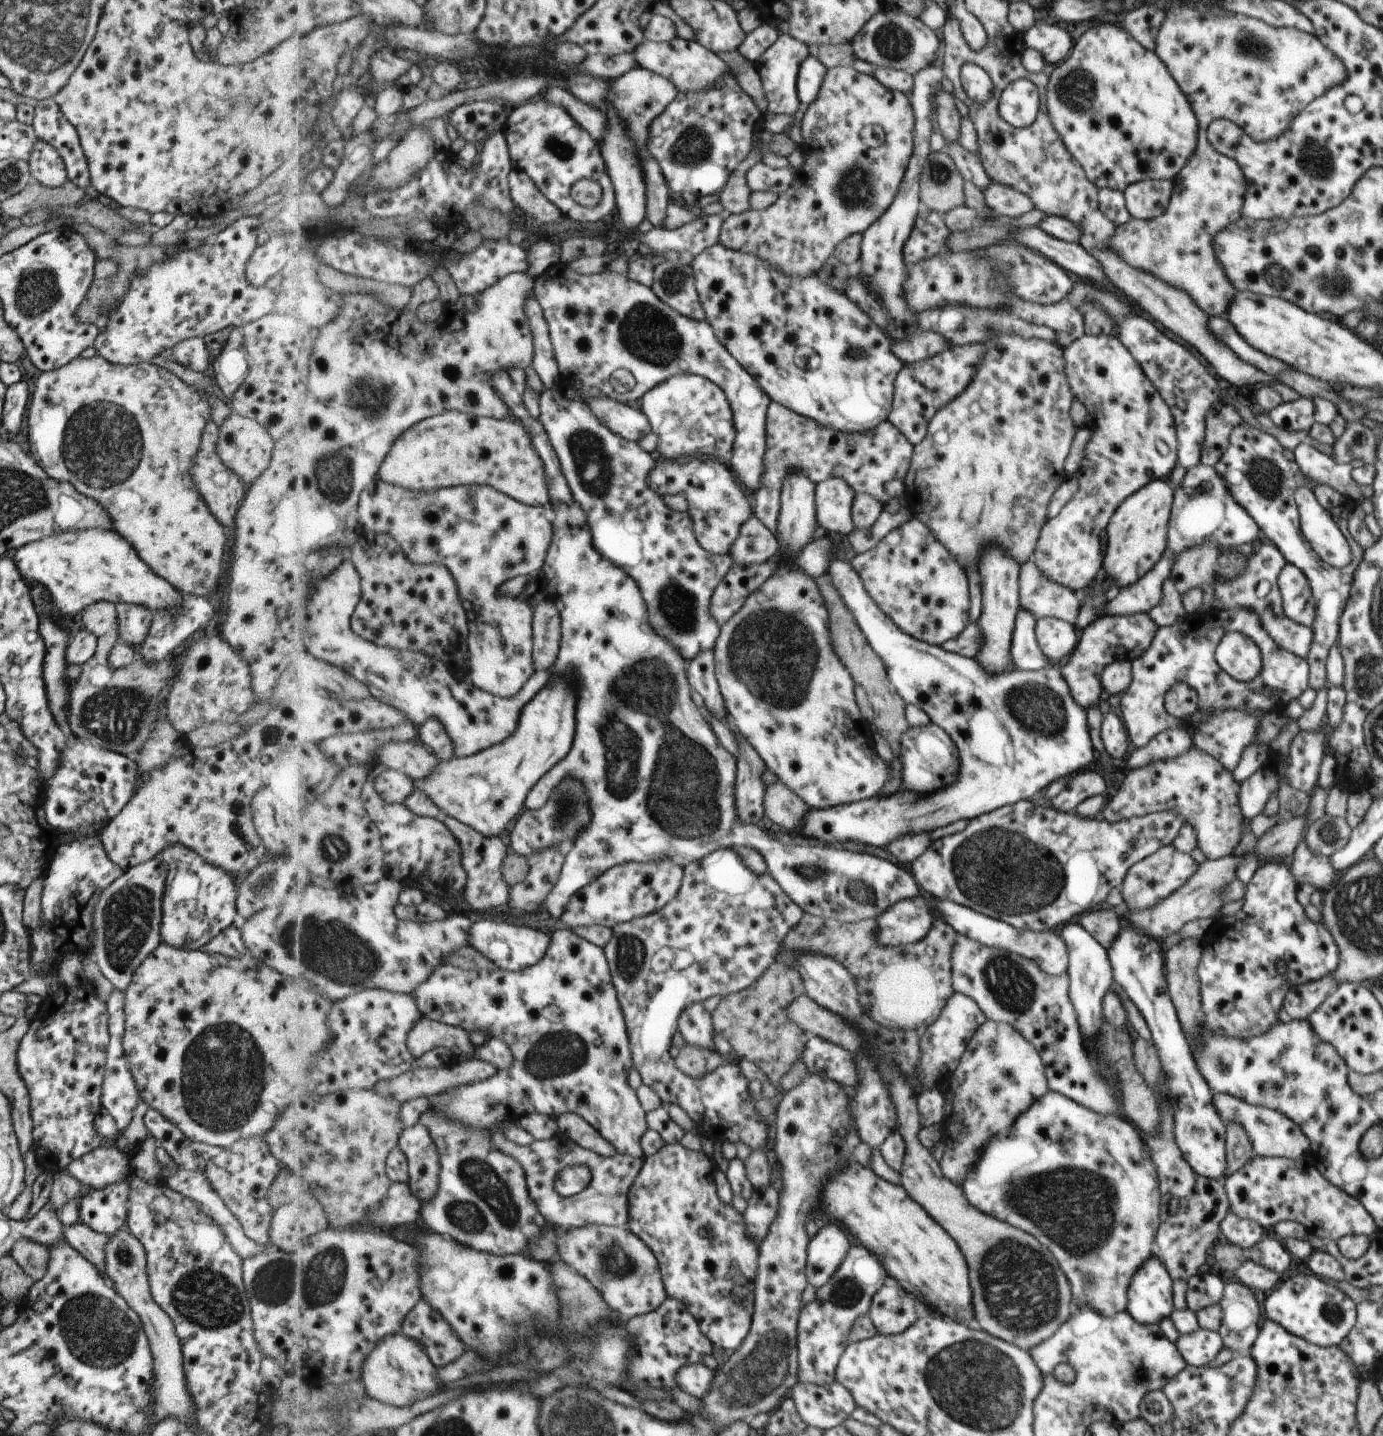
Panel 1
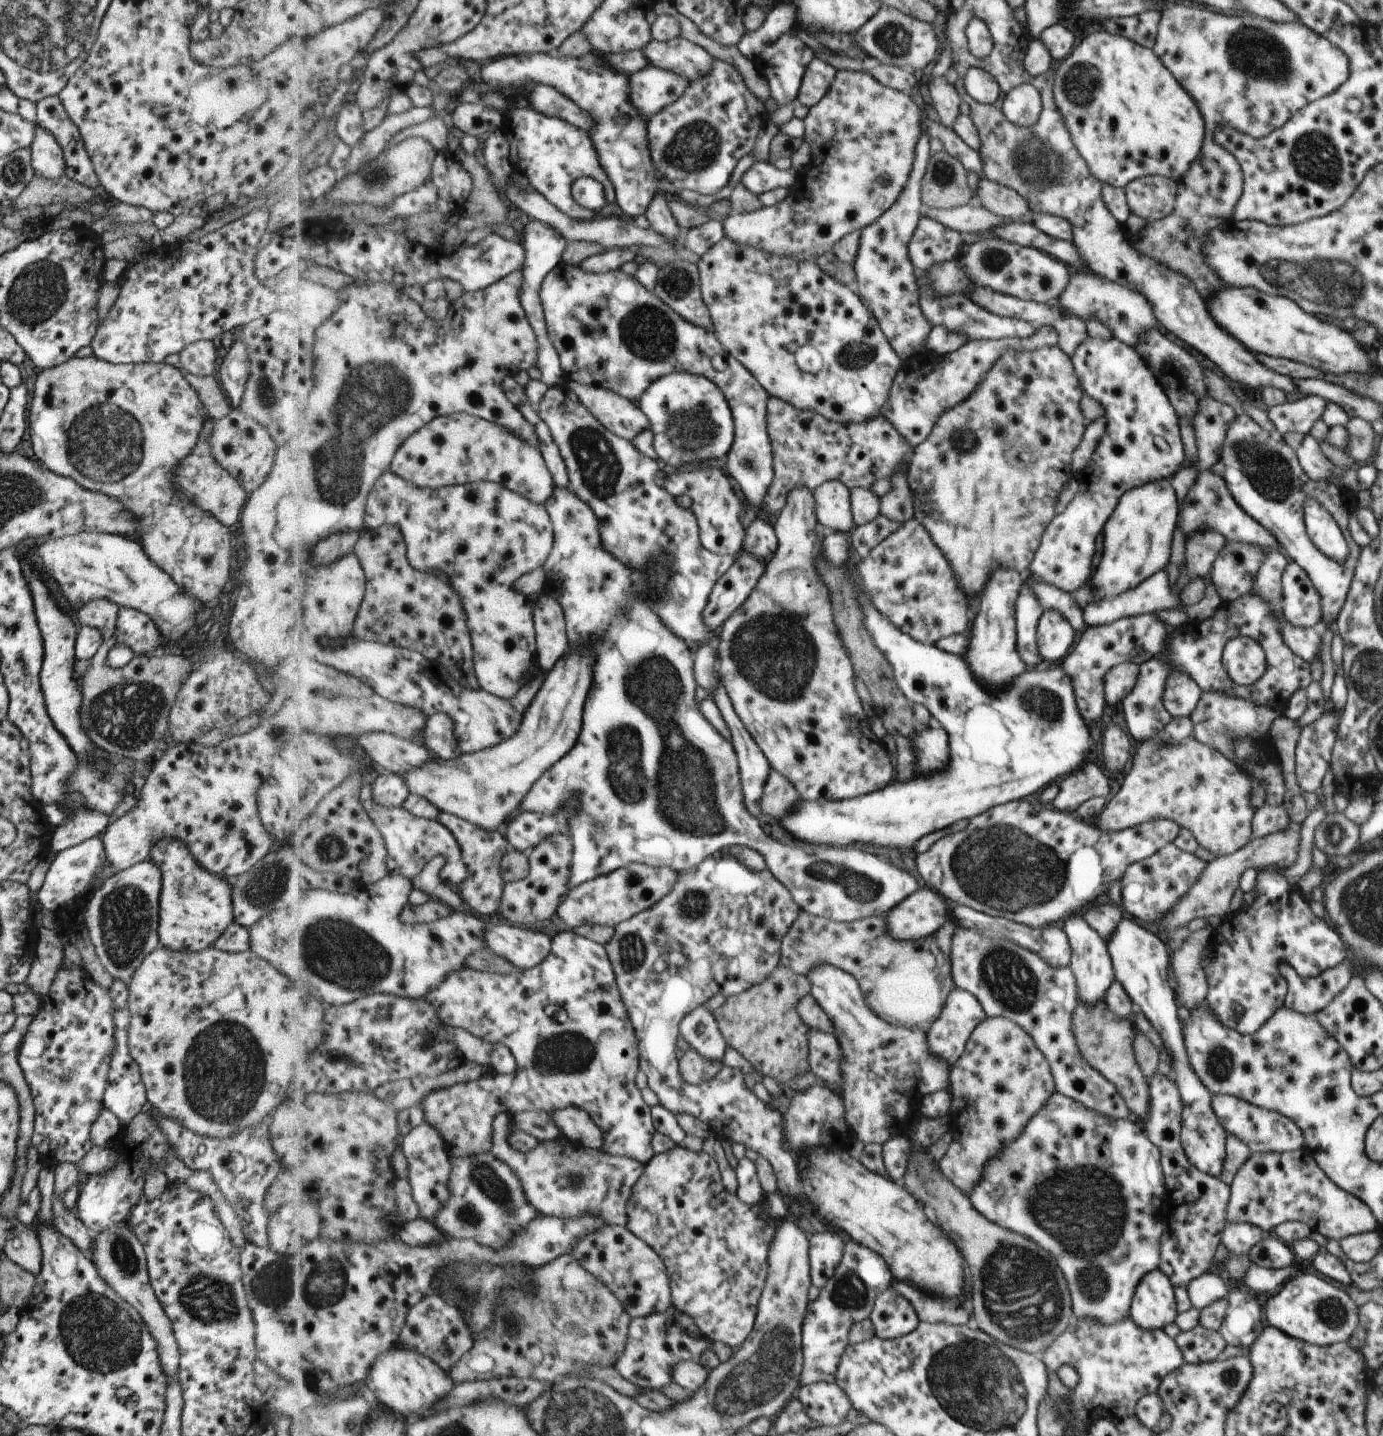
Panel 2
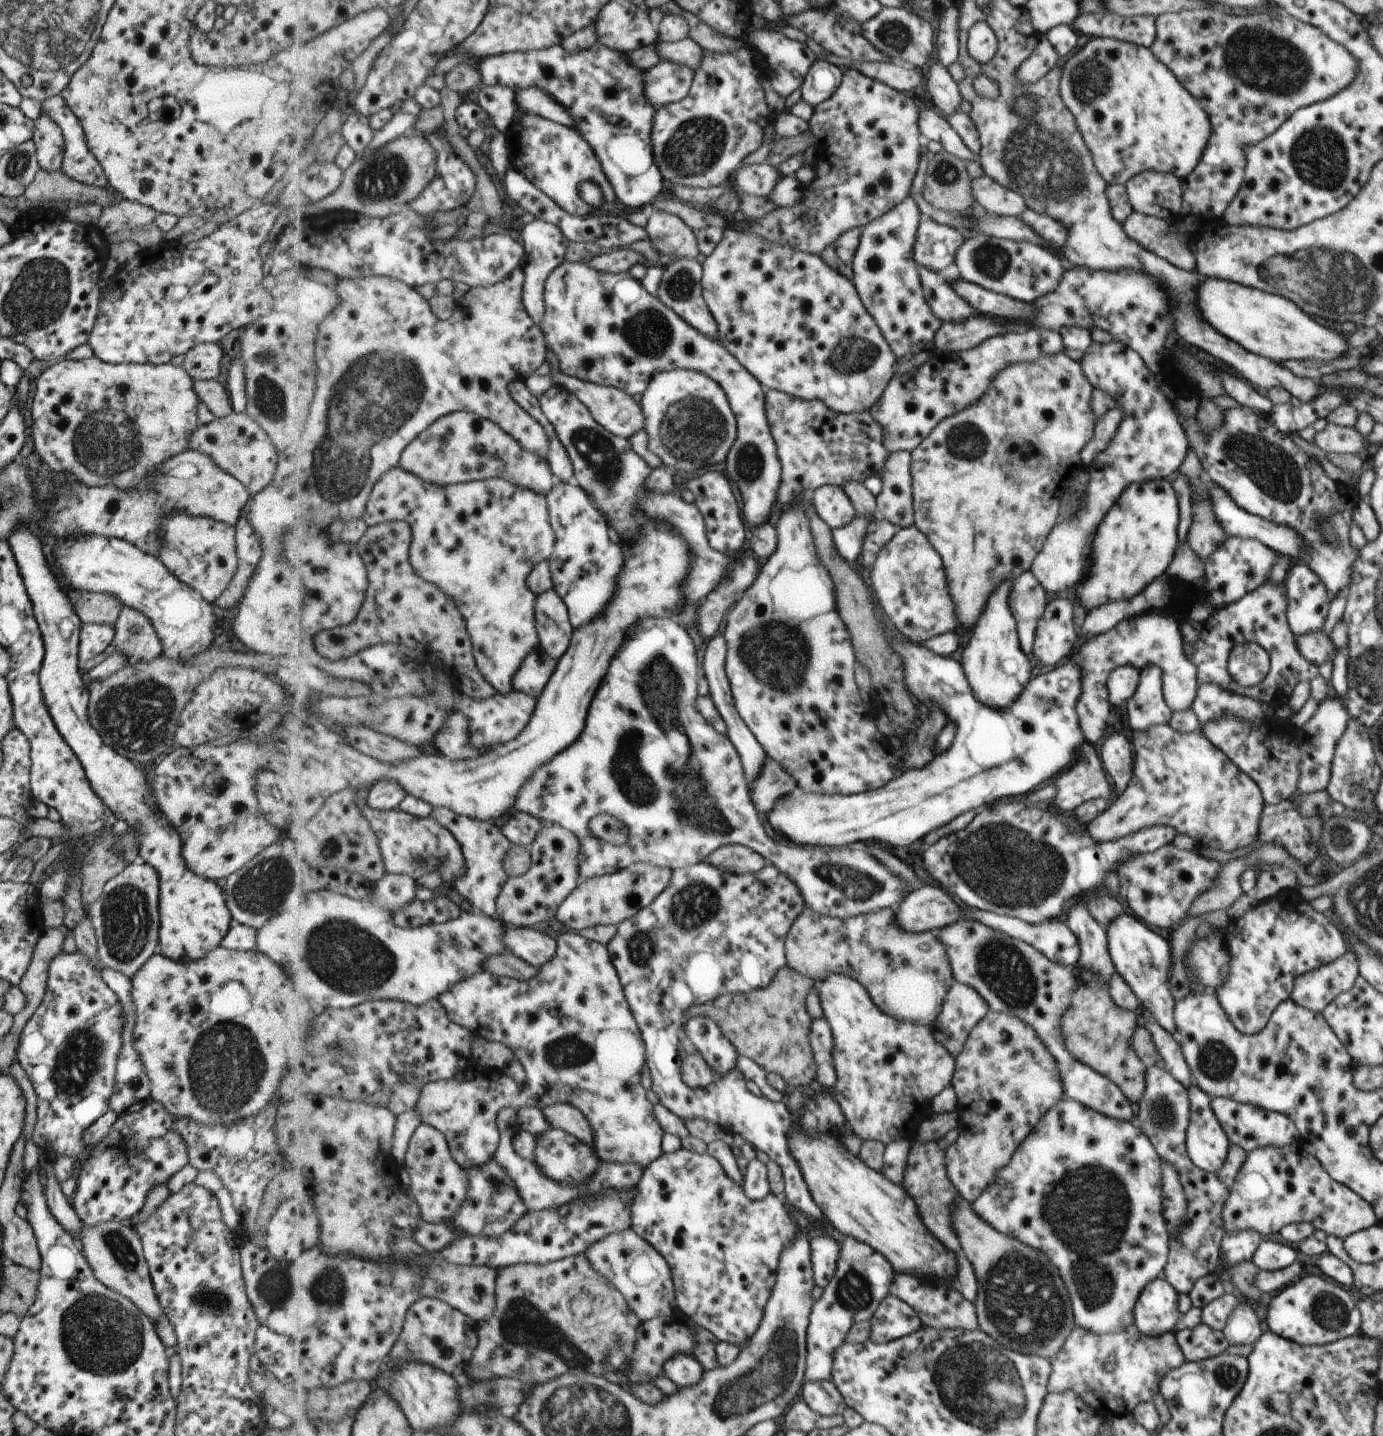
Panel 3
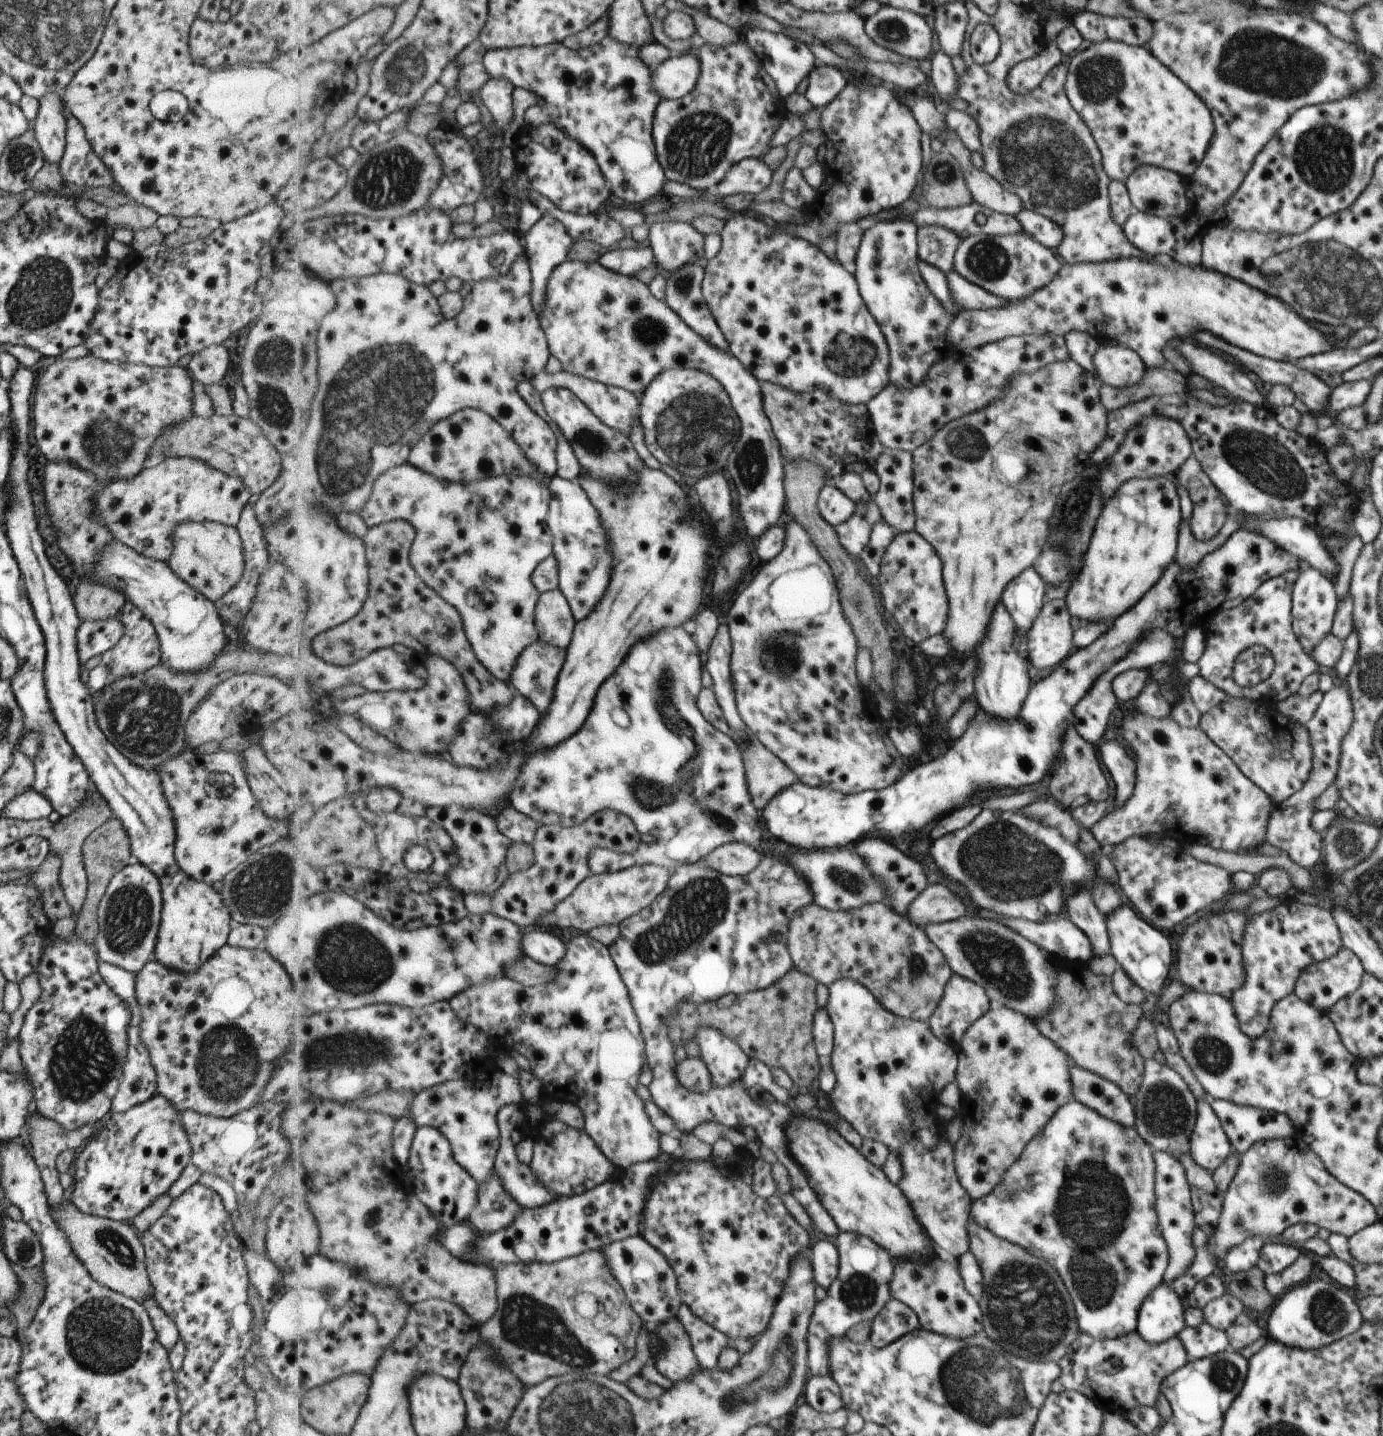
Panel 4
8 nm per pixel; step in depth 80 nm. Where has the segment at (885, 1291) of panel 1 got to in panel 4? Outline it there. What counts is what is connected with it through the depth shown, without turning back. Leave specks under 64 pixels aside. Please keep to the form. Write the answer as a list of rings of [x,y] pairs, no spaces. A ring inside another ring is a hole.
[[[891,1299],[872,1322],[870,1341],[885,1348],[910,1332],[923,1327],[918,1314],[904,1302]]]

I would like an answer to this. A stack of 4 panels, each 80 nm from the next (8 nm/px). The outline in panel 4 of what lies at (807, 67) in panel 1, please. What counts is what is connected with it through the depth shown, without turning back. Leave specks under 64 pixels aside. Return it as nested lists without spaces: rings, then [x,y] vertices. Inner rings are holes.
[[[819,63],[811,71],[804,96],[813,107],[825,108],[840,96],[848,83],[841,70]]]

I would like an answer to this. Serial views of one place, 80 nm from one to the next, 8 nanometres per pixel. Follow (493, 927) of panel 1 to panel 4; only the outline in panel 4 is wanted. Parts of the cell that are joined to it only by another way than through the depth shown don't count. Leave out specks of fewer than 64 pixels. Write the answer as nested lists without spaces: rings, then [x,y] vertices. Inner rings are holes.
[[[537,928],[525,931],[522,940],[524,954],[537,962],[557,966],[567,954],[568,944],[551,931],[540,932]]]

